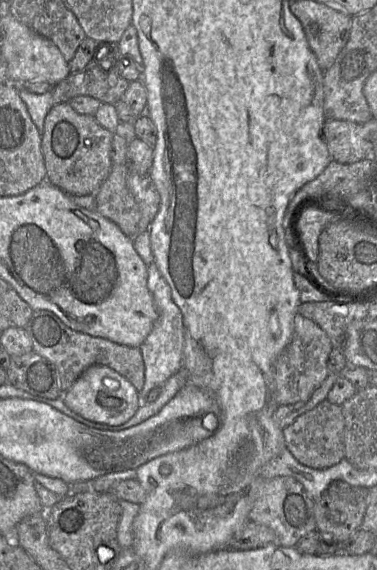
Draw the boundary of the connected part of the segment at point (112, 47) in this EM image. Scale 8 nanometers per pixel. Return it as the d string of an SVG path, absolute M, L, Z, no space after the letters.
M99 43L91 61L79 72L70 75L52 88L53 106L68 102L76 96L91 96L102 103L115 105L122 99L130 82L120 76L117 61L122 54L118 43Z

